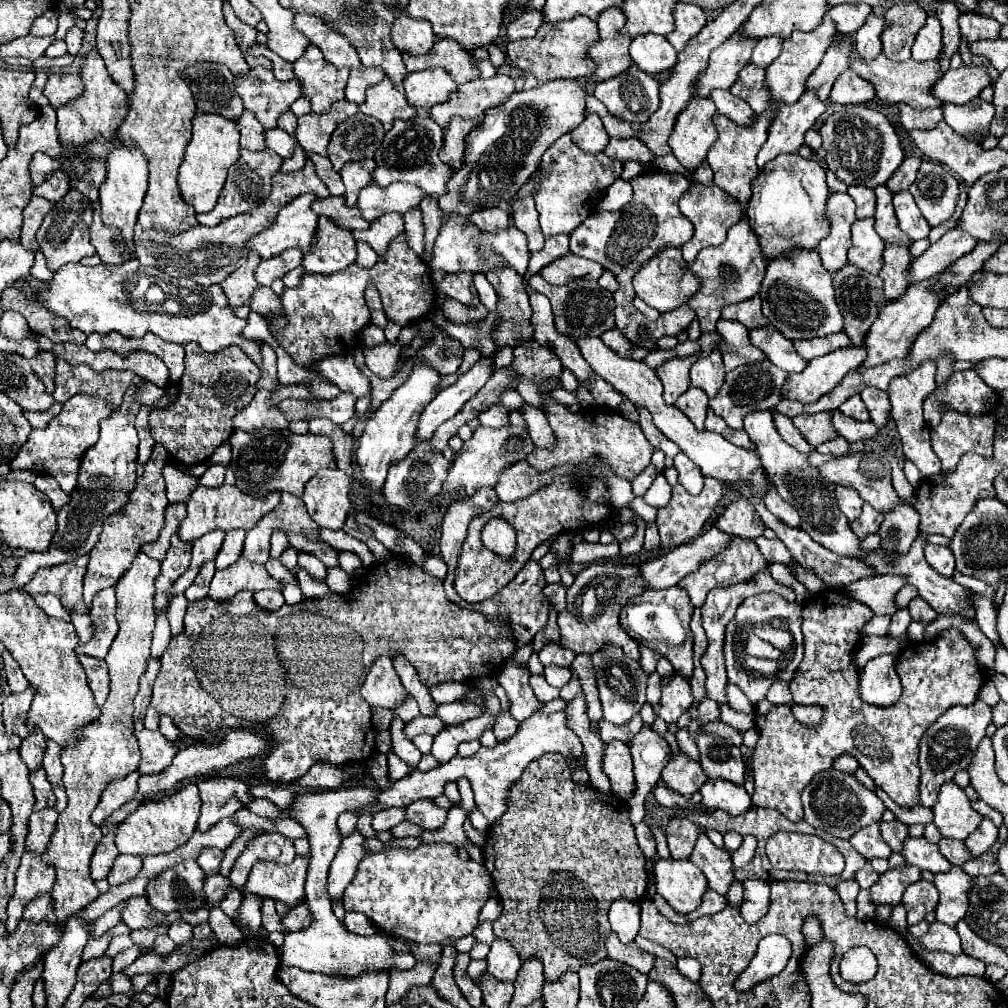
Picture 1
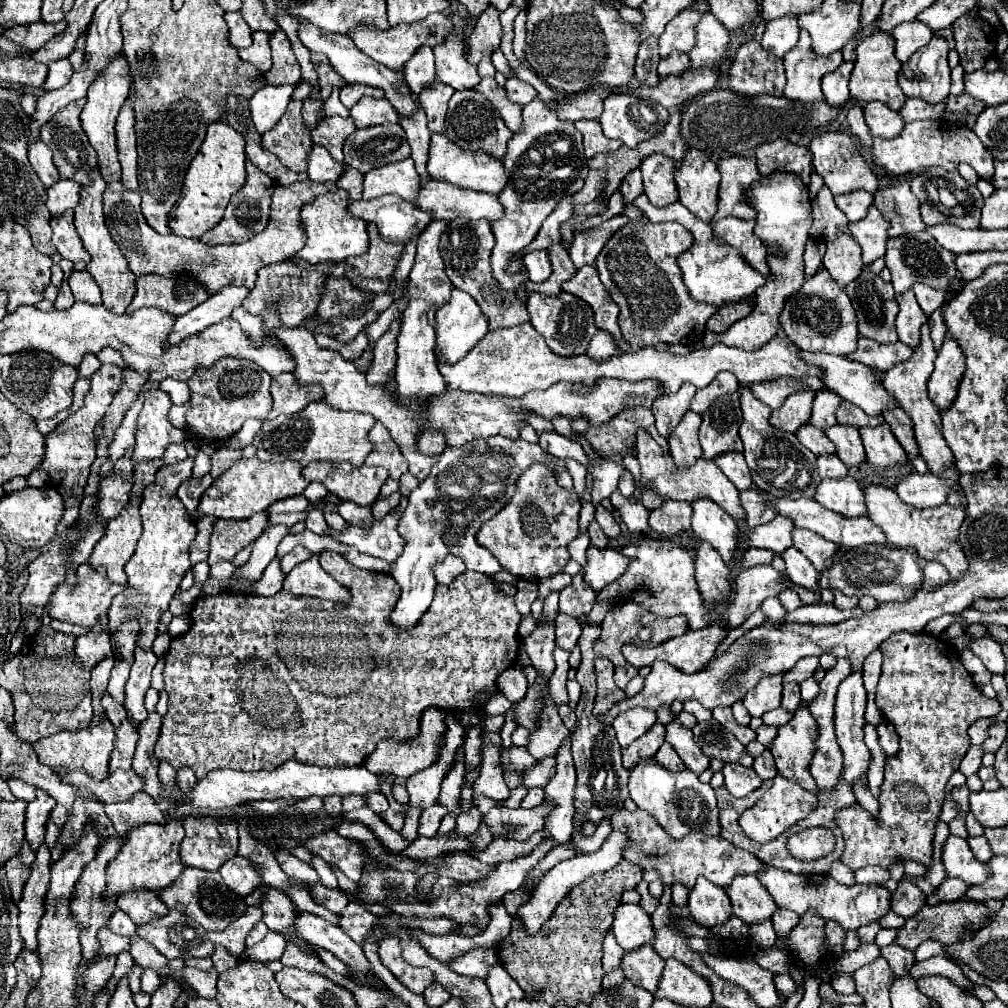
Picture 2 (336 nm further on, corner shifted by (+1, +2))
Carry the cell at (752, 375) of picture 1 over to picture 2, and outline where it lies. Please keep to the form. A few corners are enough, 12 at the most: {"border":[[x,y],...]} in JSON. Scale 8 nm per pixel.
{"border":[[740,390],[702,414],[702,458],[742,452]]}

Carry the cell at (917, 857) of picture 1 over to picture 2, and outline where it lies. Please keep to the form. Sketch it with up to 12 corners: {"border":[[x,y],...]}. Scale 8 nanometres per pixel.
{"border":[[950,836],[942,864],[950,878],[982,884],[986,864],[978,862],[964,838]]}

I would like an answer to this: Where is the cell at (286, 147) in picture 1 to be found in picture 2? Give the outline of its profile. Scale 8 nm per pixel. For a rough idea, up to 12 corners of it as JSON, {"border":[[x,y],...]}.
{"border":[[312,146],[308,178],[336,182],[344,164],[332,160],[326,148]]}

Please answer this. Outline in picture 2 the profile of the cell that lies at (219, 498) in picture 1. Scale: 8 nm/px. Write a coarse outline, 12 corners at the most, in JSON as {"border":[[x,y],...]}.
{"border":[[236,462],[198,514],[244,520],[302,494],[298,462]]}

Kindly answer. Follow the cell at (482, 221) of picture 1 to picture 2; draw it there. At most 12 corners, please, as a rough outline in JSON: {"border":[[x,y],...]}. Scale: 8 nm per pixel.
{"border":[[488,220],[448,224],[440,254],[490,330],[528,322],[524,304],[490,274]]}

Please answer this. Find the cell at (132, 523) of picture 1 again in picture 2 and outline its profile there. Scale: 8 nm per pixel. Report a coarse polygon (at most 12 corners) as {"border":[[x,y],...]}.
{"border":[[172,443],[134,470],[128,506],[106,524],[90,560],[110,582],[126,584],[124,564],[142,534],[140,500],[162,464],[186,460]]}

